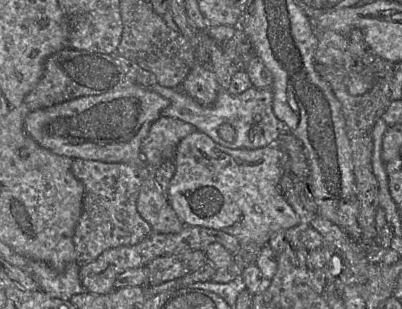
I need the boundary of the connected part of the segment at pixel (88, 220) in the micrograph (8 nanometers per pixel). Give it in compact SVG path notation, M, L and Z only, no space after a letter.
M73 159L71 170L83 185L82 212L73 236L75 262L79 265L92 262L107 249L136 245L153 232L136 207L142 184L139 166Z

